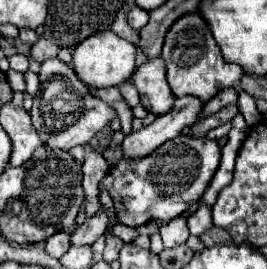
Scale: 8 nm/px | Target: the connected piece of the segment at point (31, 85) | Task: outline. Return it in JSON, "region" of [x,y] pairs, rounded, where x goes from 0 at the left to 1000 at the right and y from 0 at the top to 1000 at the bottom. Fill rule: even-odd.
{"region":[[[101,264],[90,275],[90,290],[97,305],[94,338],[105,342],[105,349],[112,349],[120,361],[135,357],[135,349],[142,349],[142,342],[154,335],[142,279],[116,264]]]}

